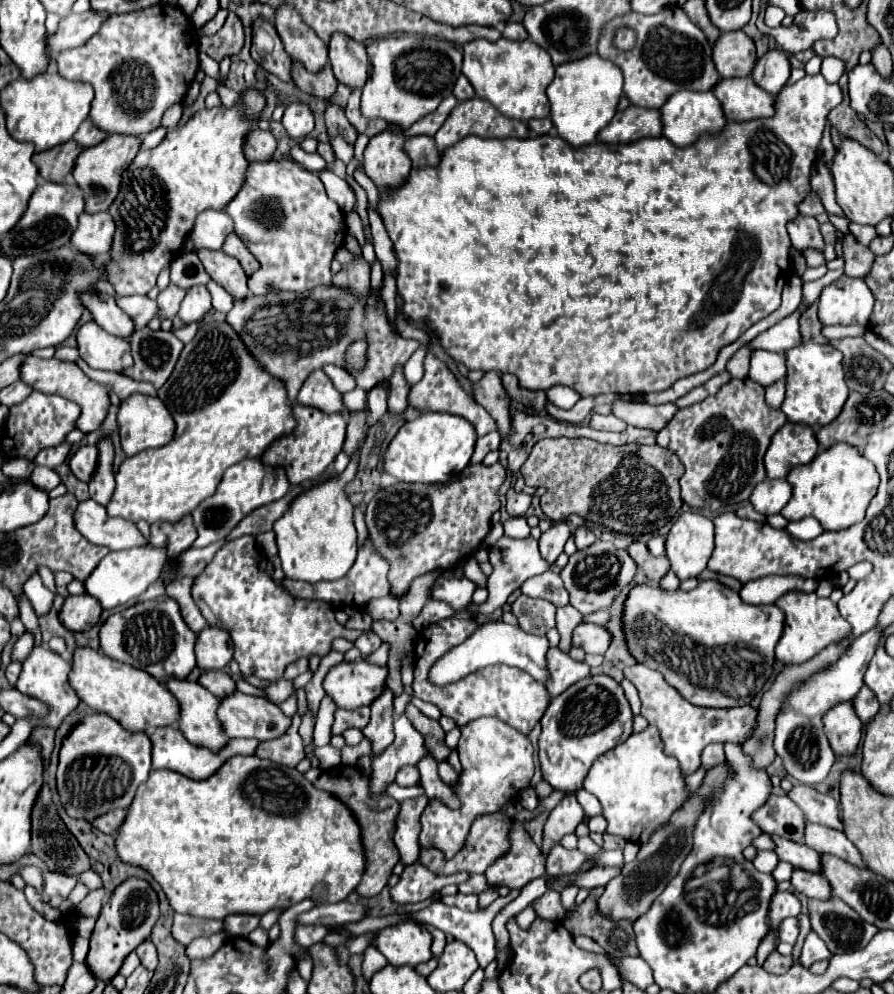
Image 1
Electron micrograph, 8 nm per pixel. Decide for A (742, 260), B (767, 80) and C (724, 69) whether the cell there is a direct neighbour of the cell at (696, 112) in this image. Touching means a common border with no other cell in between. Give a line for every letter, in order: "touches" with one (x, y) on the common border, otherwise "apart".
A: touches (696, 140)
B: apart
C: apart

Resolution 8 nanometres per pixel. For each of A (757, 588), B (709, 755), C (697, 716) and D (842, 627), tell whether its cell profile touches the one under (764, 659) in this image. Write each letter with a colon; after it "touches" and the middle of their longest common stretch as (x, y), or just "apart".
A: touches (753, 604)
B: apart
C: touches (682, 694)
D: touches (782, 630)

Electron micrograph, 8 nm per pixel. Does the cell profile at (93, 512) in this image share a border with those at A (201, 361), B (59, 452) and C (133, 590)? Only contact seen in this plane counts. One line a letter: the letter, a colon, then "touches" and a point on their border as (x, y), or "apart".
A: touches (118, 517)
B: apart
C: touches (129, 547)

